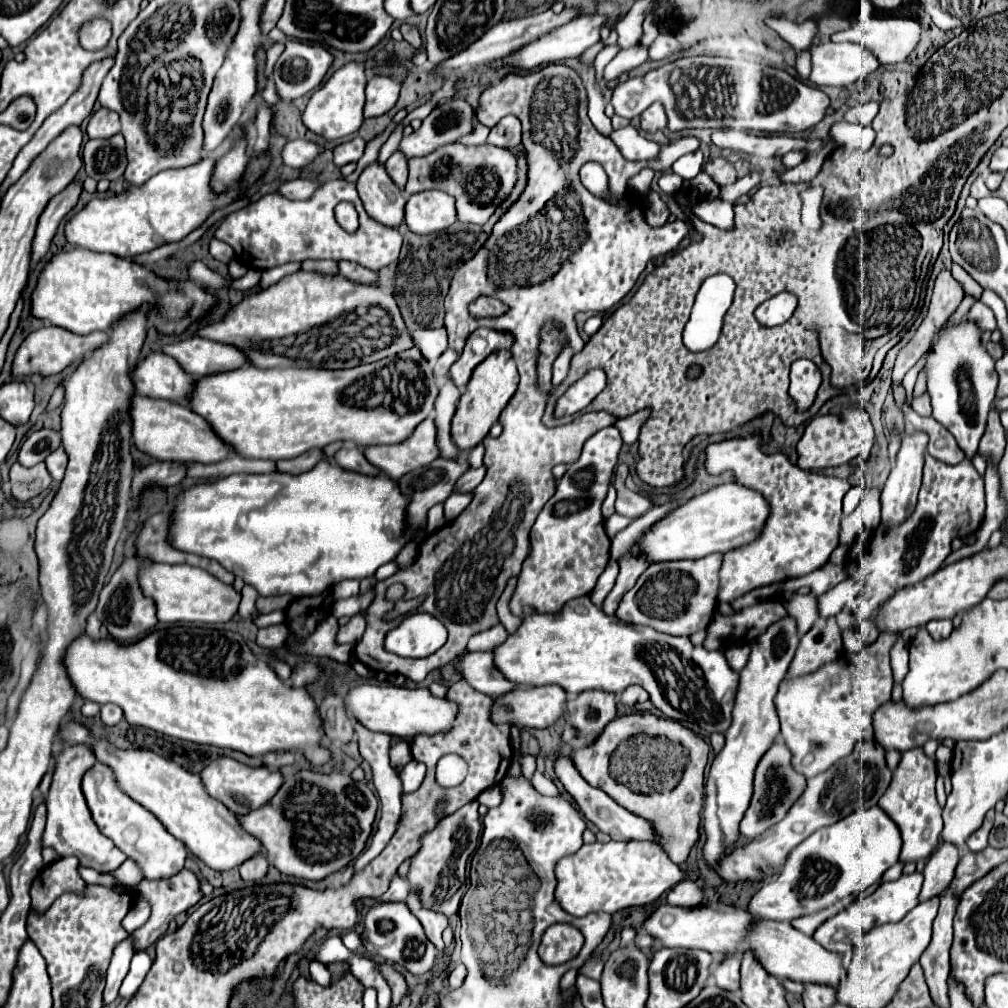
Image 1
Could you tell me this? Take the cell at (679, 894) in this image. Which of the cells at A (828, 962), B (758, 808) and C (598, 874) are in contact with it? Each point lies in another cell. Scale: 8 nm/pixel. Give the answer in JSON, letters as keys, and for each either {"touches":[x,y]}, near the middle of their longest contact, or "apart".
{"A":{"touches":[683,907]},"B":"apart","C":{"touches":[676,884]}}

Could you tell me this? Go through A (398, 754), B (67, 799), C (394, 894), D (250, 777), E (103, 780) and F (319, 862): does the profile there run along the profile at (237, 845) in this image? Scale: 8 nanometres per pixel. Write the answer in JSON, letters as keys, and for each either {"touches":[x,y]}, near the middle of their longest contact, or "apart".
{"A":"apart","B":{"touches":[88,745]},"C":"apart","D":{"touches":[217,799]},"E":{"touches":[144,807]},"F":{"touches":[252,835]}}

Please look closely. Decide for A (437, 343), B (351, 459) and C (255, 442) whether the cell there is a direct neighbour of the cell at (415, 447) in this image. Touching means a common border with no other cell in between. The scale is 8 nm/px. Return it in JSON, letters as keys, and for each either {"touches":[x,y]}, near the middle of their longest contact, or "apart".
{"A":"apart","B":{"touches":[370,462]},"C":{"touches":[402,442]}}

